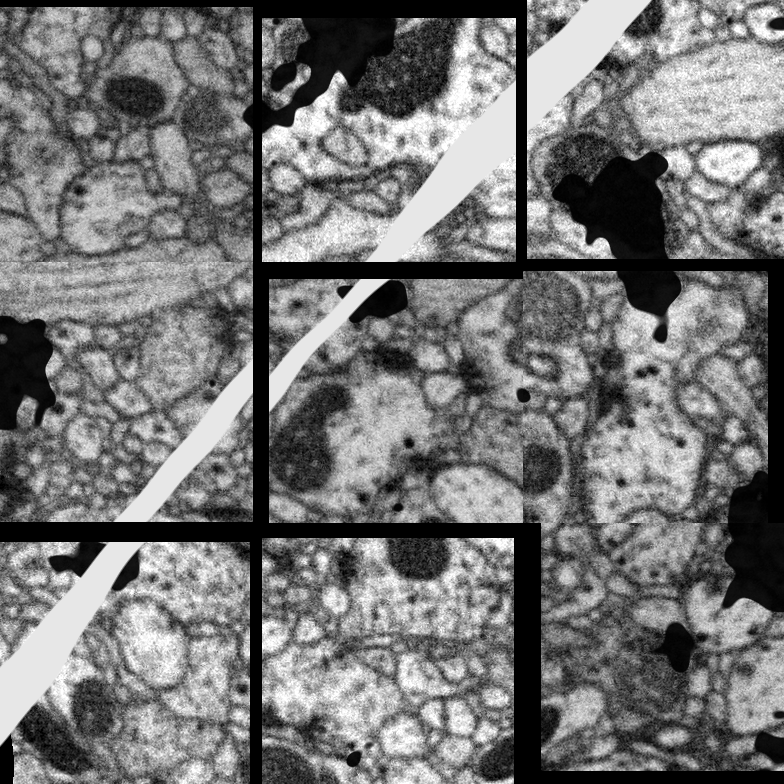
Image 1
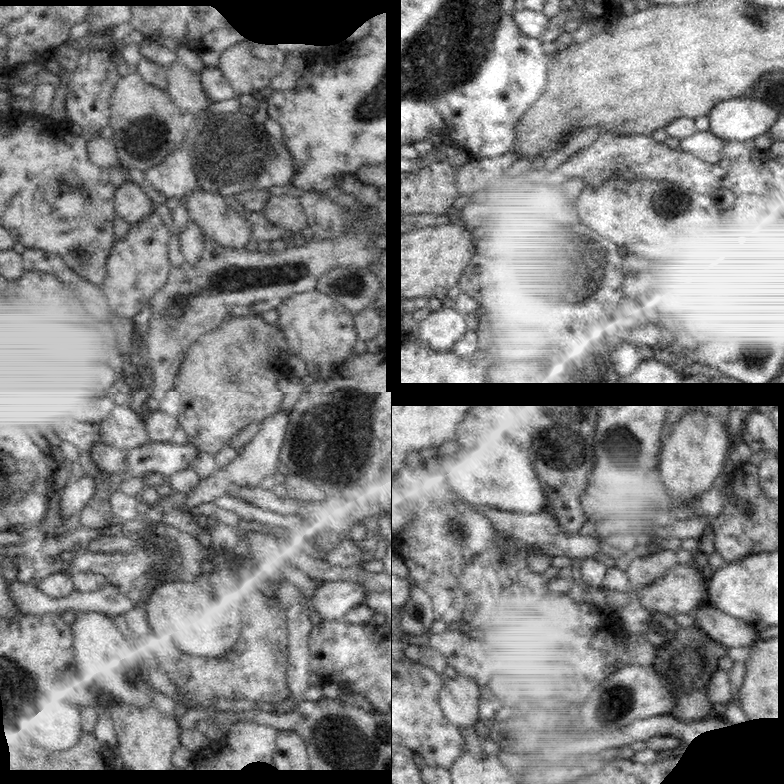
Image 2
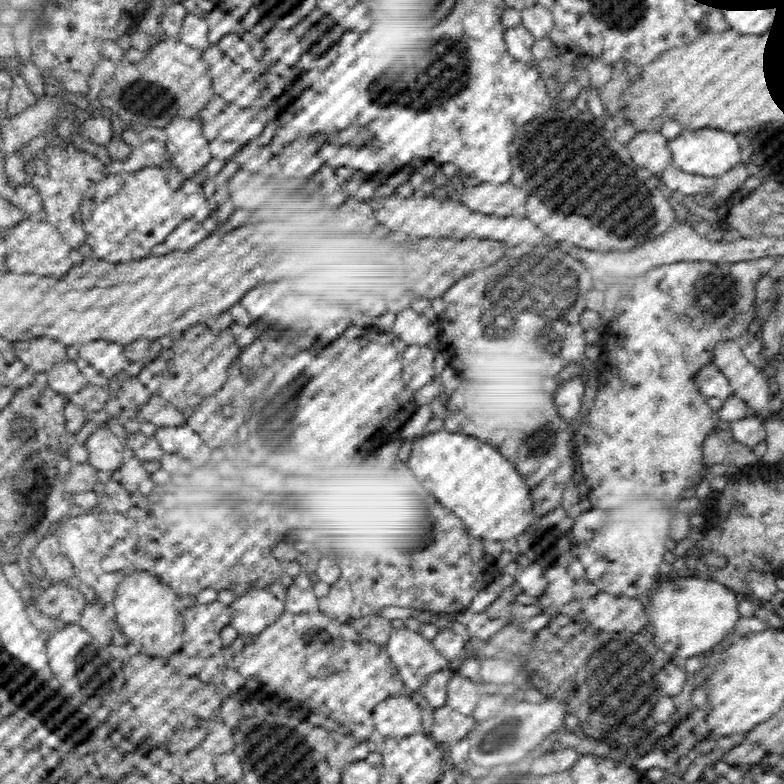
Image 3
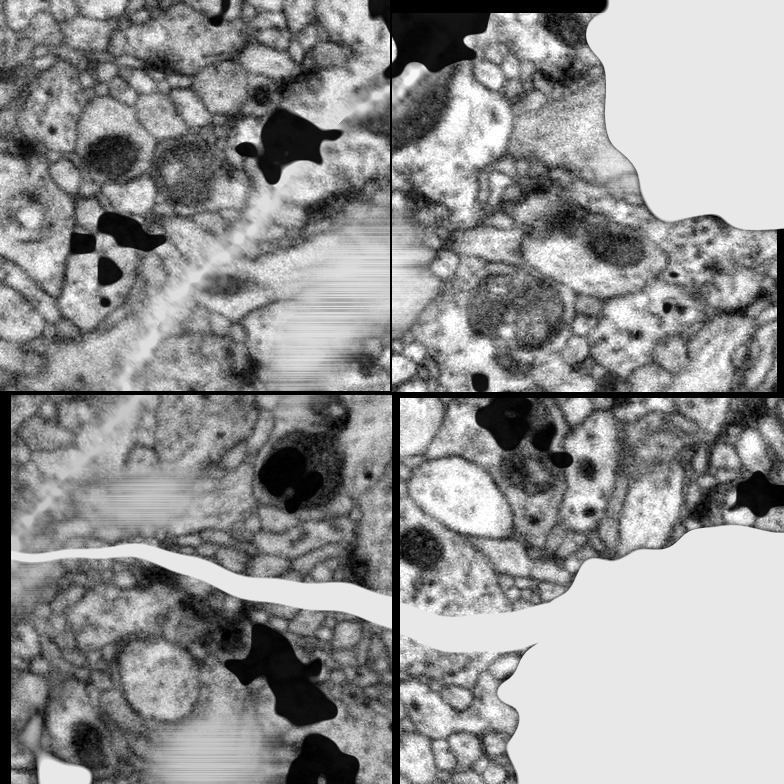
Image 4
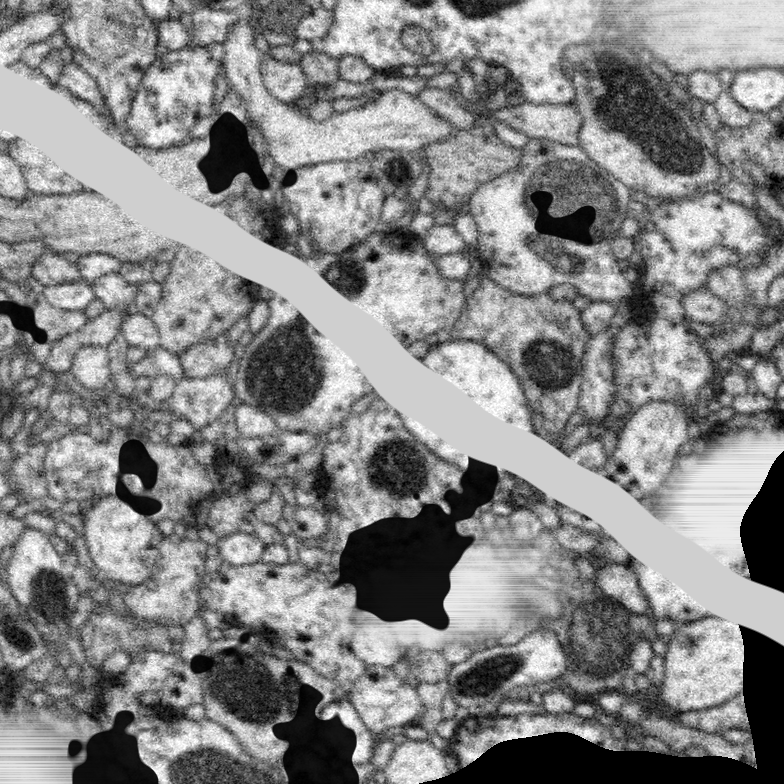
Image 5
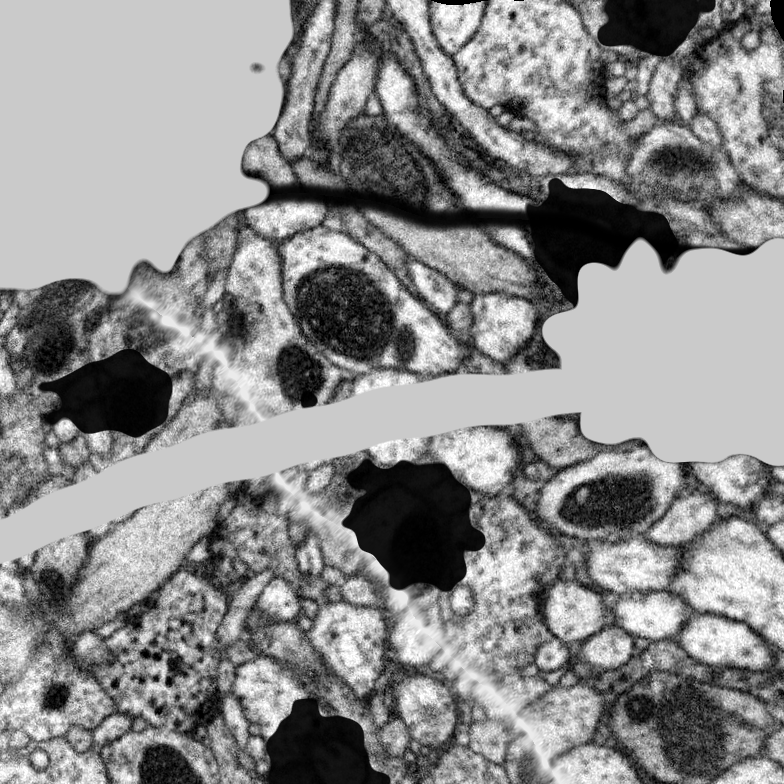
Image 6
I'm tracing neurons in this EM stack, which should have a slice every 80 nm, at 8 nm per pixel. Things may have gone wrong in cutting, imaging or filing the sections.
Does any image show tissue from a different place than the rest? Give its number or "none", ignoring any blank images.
6

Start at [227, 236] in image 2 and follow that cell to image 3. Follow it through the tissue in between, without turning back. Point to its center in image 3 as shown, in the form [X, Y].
[249, 191]

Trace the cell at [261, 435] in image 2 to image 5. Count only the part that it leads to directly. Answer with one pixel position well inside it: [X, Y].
[202, 402]

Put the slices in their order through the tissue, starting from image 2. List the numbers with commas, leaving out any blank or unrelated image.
2, 4, 5, 1, 3

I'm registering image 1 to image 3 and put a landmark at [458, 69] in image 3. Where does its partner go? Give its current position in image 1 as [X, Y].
[432, 70]

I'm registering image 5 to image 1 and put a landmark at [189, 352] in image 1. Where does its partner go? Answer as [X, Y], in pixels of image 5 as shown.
[212, 289]

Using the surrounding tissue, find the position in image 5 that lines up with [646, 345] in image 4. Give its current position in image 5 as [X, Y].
[692, 261]

